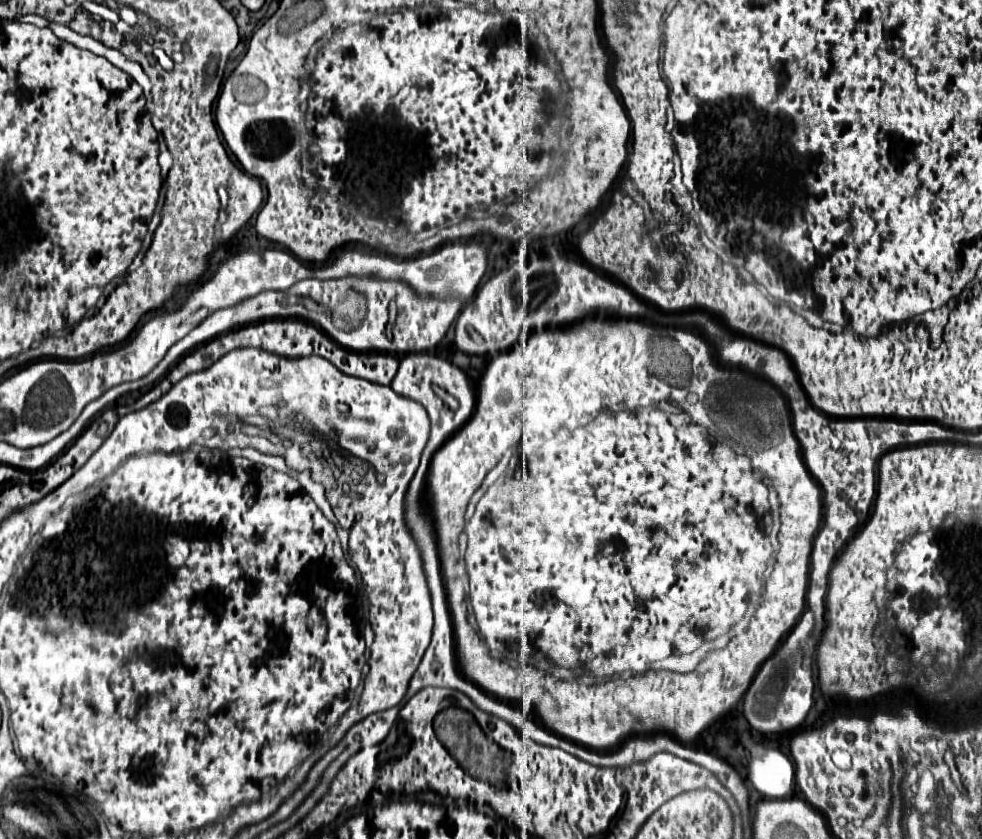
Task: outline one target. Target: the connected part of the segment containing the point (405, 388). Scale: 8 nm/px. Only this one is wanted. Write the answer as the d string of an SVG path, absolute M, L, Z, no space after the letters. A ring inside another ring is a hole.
M428 352L410 353L400 359L398 373L390 385L398 395L418 401L432 421L432 431L450 431L450 437L466 425L474 411L474 391L462 369L452 365L449 359Z

